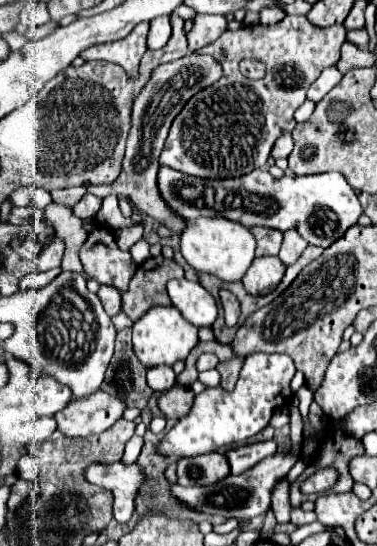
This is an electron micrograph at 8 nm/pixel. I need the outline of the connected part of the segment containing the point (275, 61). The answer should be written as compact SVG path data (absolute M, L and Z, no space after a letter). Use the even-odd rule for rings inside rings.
M285 16L279 24L273 26L241 26L239 30L227 30L215 42L207 44L199 50L199 54L209 54L219 58L223 66L223 76L215 84L197 92L173 120L169 136L165 140L163 152L159 156L159 164L175 168L183 174L199 176L199 178L235 178L249 174L255 168L267 164L273 142L285 132L295 128L293 112L305 102L307 88L317 80L317 76L339 60L339 48L345 42L345 26L329 26L319 28L313 26L305 16ZM221 50L227 50L227 58L221 56ZM243 58L259 58L267 64L267 76L263 80L251 82L239 72L239 62Z

